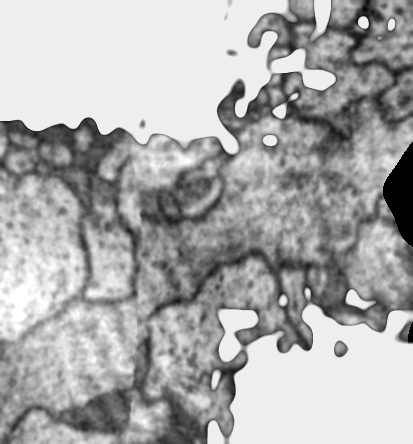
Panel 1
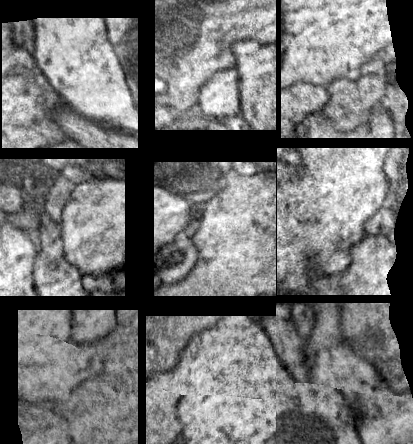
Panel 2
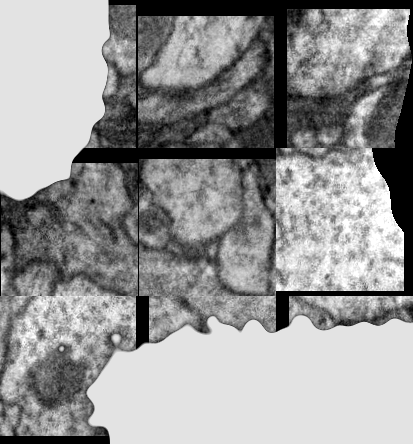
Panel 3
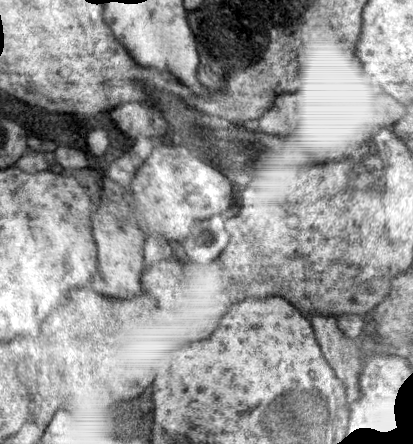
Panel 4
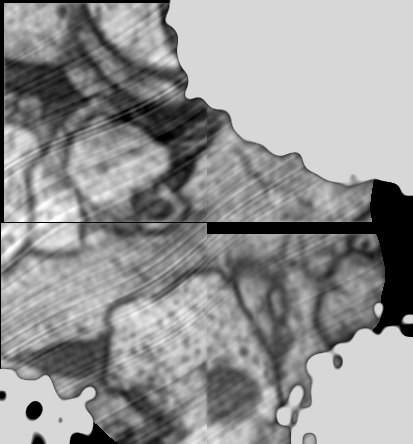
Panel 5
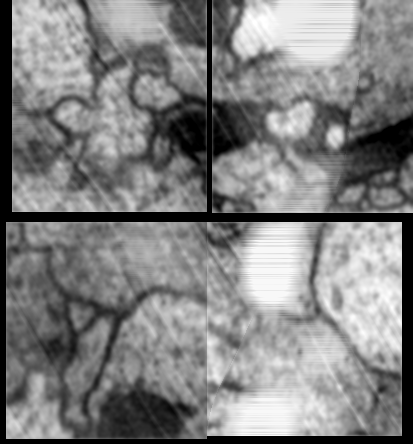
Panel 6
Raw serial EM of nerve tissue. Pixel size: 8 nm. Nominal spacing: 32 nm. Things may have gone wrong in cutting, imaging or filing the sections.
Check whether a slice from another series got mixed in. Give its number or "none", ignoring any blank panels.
none

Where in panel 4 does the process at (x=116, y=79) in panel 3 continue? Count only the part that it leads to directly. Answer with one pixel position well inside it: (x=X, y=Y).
(x=291, y=109)

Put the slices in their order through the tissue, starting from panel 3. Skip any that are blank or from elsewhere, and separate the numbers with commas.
3, 5, 2, 1, 4, 6

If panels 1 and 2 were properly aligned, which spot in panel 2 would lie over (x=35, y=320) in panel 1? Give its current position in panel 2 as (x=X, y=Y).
(x=78, y=378)

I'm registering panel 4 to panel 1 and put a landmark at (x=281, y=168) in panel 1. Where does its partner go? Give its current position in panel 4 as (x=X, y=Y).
(x=295, y=217)

